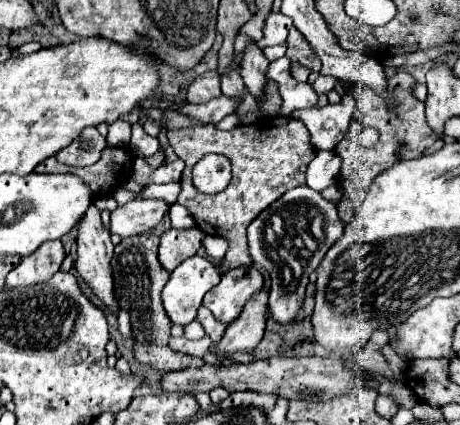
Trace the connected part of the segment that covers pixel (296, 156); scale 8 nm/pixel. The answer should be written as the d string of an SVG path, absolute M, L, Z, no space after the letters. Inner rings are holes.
M266 117L254 121L252 125L238 125L230 131L222 131L214 125L174 129L168 131L168 141L172 141L172 149L186 163L180 179L182 191L178 203L190 211L198 229L202 229L206 235L220 235L230 243L224 259L220 261L219 269L222 273L252 263L248 253L246 227L270 203L274 203L274 199L282 197L286 191L298 185L304 185L306 167L316 157L316 151L308 145L310 133L306 131L306 125L292 117ZM208 153L220 153L228 157L232 165L232 179L218 195L204 195L192 183L192 167Z

